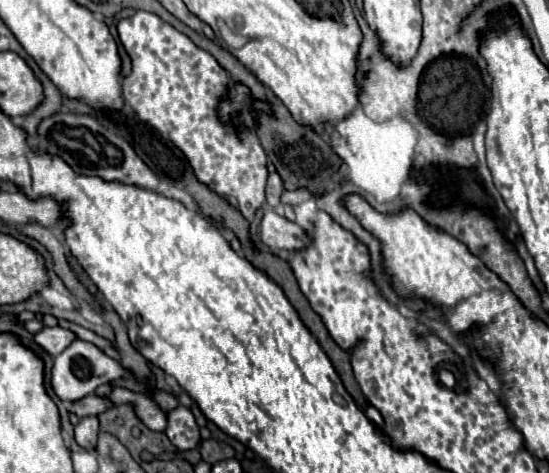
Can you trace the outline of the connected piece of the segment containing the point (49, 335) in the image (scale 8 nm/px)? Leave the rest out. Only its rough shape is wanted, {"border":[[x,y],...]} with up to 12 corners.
{"border":[[43,327],[33,341],[59,355],[75,335],[61,327]]}

